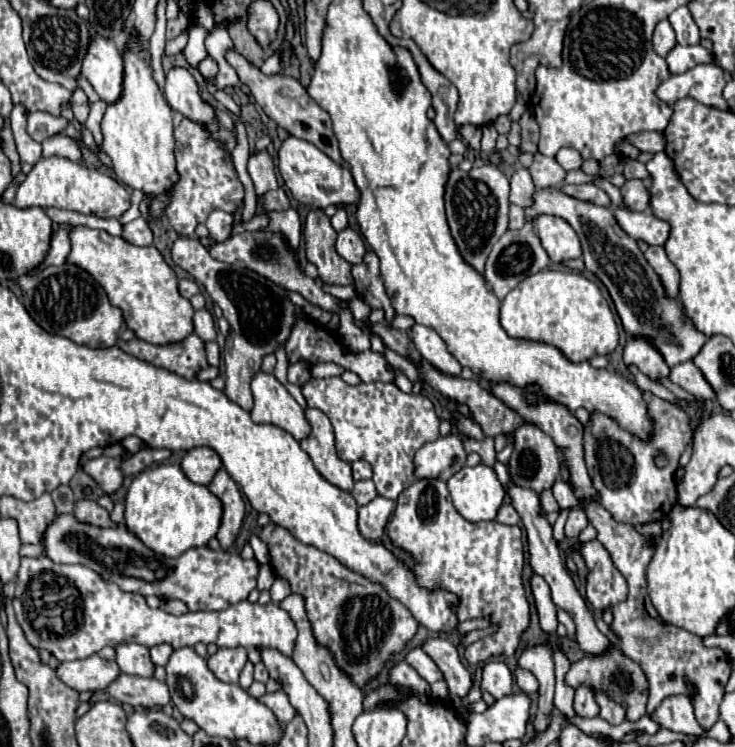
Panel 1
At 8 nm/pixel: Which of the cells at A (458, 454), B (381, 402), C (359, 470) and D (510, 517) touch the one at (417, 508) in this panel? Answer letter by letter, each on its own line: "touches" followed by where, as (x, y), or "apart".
A: touches (432, 478)
B: touches (405, 488)
C: apart
D: touches (505, 524)

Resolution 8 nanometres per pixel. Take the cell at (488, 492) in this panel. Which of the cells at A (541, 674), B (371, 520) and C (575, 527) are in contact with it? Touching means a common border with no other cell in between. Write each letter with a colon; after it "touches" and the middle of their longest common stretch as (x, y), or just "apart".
A: apart
B: apart
C: apart

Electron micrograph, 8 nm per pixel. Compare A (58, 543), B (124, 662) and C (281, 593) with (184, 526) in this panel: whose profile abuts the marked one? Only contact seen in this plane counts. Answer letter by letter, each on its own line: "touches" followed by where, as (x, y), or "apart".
A: touches (153, 550)
B: apart
C: apart

